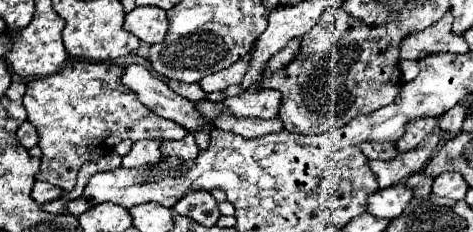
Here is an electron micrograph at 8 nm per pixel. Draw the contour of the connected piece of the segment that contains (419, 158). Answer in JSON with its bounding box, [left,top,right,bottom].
[370,127,442,189]

